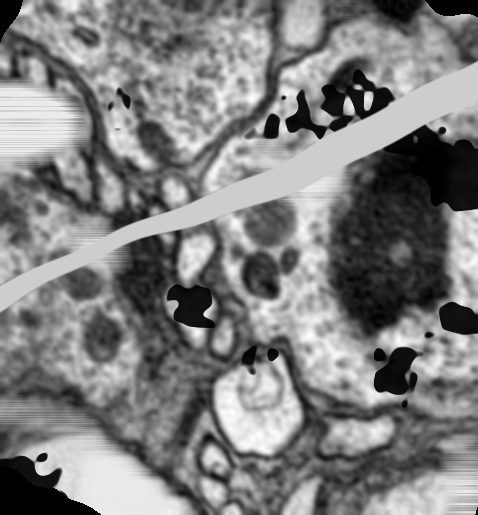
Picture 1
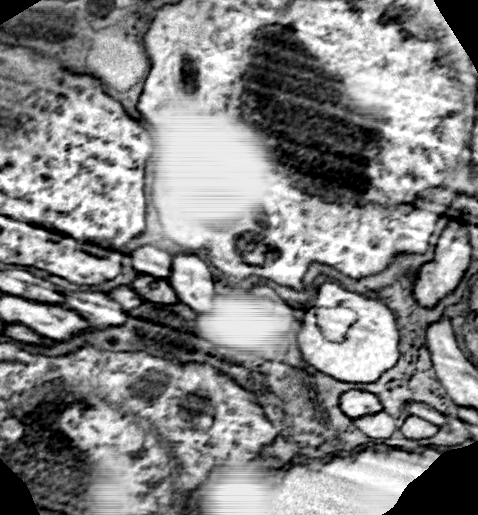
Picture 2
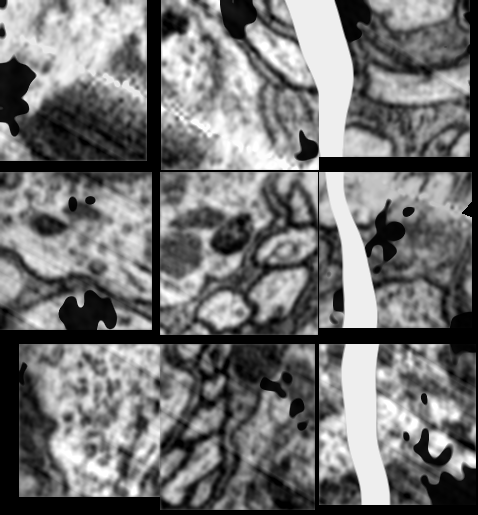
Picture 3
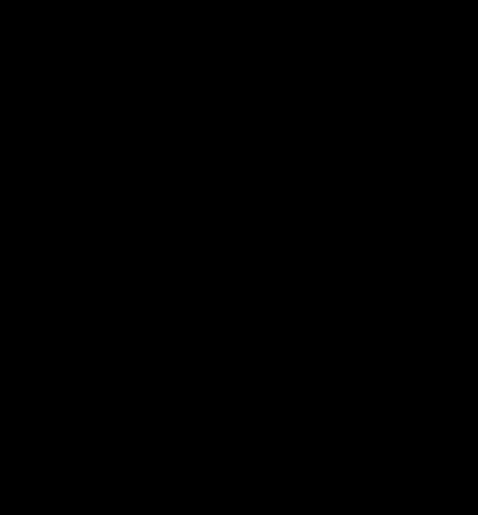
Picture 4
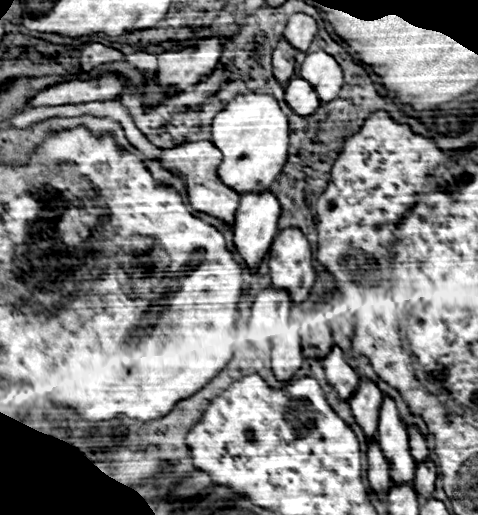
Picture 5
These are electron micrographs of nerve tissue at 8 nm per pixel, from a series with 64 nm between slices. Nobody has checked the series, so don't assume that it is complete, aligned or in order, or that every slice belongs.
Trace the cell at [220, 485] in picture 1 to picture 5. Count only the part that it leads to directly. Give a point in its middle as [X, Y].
[323, 71]

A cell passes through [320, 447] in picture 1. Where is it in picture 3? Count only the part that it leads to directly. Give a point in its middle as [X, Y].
[287, 57]

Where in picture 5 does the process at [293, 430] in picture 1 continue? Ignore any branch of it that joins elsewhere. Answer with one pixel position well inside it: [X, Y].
[251, 129]

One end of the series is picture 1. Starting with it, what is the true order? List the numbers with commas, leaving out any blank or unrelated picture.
1, 2, 3, 5

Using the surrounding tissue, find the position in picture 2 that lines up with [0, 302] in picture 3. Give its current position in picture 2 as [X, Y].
[97, 72]

